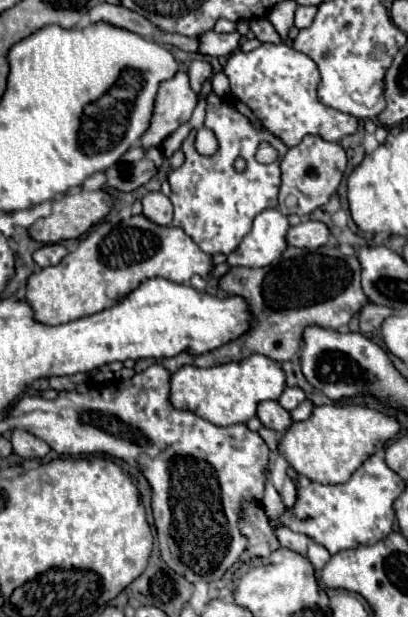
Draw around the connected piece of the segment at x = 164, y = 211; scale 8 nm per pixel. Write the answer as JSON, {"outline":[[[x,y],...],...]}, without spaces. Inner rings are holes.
{"outline":[[[161,191],[157,193],[147,193],[143,197],[143,215],[149,219],[149,221],[155,221],[157,225],[171,225],[173,221],[173,205],[169,201],[169,197],[165,197]]]}

